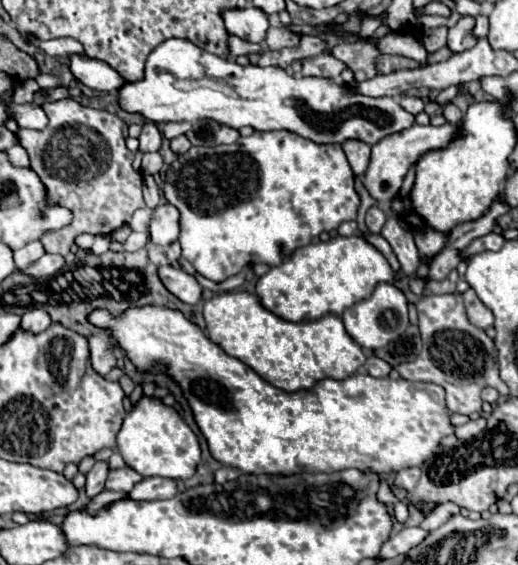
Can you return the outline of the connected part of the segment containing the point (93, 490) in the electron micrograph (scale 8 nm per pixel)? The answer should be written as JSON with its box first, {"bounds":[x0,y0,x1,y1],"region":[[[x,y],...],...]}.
{"bounds":[87,462,109,496],"region":[[[95,462],[91,472],[87,474],[87,496],[97,496],[105,488],[105,480],[109,474],[109,464],[107,462]]]}

